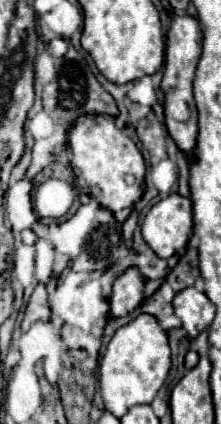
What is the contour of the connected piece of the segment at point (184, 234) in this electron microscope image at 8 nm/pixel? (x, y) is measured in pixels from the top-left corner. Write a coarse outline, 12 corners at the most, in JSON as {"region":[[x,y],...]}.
{"region":[[172,193],[142,221],[158,257],[188,243],[192,201]]}

